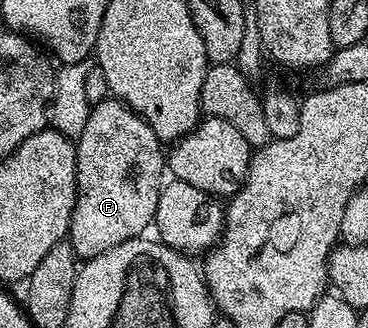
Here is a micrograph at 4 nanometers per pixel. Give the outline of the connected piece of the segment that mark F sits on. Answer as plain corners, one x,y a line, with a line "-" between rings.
107,97
100,103
95,104
89,113
89,120
86,121
86,127
82,130
79,138
75,140
76,145
76,204
74,205
74,213
72,220
68,226
67,238
70,240
72,248
75,249
77,256
81,260
87,261
98,257
102,253
106,253
106,249
114,249
114,245
122,245
131,239
139,239
145,234
144,231
153,226
156,210
158,209
158,197
160,196
160,188
166,179
166,151
162,146
161,139
156,136
154,129
150,129
150,125
146,125
146,121
138,113
130,110
126,104
120,102
119,99

